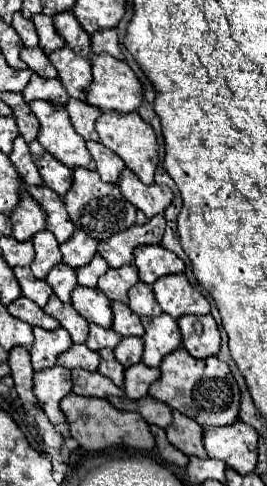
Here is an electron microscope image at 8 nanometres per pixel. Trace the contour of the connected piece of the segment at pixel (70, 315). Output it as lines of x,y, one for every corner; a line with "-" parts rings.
57,295
49,297
49,303
43,307
43,311
51,317
55,317
61,327
65,327
73,339
73,343
85,343
87,339
87,331
89,331
89,323
73,309
73,305
65,305
59,301

